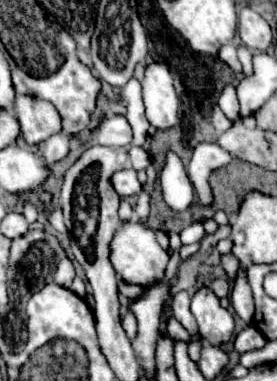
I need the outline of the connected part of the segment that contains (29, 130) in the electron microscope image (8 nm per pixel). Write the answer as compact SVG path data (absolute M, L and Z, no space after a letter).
M16 95L16 115L22 127L22 137L30 145L38 145L62 129L56 107L44 99Z

